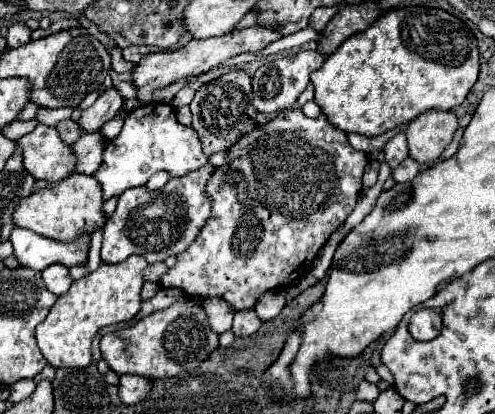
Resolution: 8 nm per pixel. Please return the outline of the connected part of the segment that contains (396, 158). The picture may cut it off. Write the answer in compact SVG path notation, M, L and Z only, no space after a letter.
M404 132L396 134L394 138L388 140L388 144L384 146L384 160L390 168L398 166L404 158L408 156L408 142L406 142L406 136Z

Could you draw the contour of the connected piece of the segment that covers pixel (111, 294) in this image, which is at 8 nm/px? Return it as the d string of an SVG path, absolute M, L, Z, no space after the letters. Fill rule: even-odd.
M132 254L124 262L114 264L114 266L100 264L100 268L92 272L88 278L72 282L70 290L56 300L46 320L40 322L34 330L38 348L42 350L50 366L82 368L90 364L90 346L92 346L94 334L104 326L132 320L136 312L140 310L142 306L140 288L144 284L142 270L146 266L148 266L146 258Z

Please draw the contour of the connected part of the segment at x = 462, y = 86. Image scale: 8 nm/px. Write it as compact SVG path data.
M404 6L382 14L366 32L348 38L332 56L326 58L322 68L312 74L316 88L314 102L322 108L328 122L342 132L378 136L394 130L426 110L452 110L460 106L478 80L478 46L474 34L466 24L444 12L426 6Z

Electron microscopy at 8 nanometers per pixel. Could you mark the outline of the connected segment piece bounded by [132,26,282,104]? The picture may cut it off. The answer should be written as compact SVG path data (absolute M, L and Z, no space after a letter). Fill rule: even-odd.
M252 26L252 28L244 28L244 30L236 30L236 32L228 32L224 36L218 38L206 38L206 40L190 40L186 46L178 48L178 50L168 50L168 52L156 52L156 54L148 54L144 56L138 66L136 72L132 74L132 86L136 88L138 100L142 104L150 102L150 94L158 88L164 88L168 84L174 84L180 78L186 76L200 76L204 72L208 72L210 68L218 66L220 62L242 54L242 52L256 52L264 46L268 46L270 42L278 40L282 36L278 36L274 30L270 28L260 28L260 26Z

